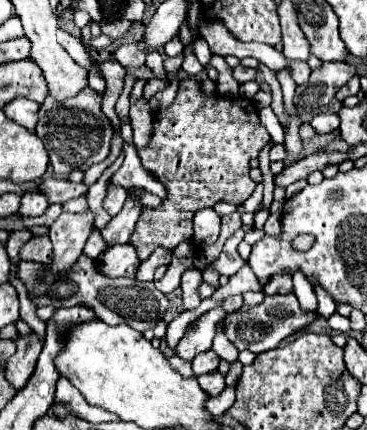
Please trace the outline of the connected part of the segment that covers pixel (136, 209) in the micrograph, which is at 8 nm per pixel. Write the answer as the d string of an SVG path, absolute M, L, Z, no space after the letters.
M127 197L123 209L119 215L115 215L99 233L107 241L107 245L117 245L117 243L127 243L131 237L131 231L135 229L135 223L139 219L143 205L135 197Z

